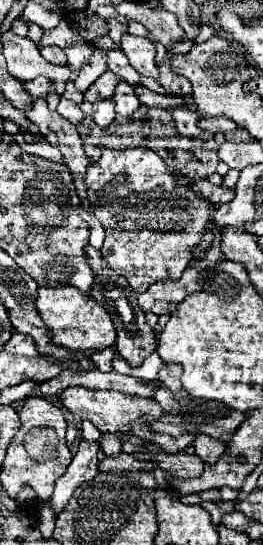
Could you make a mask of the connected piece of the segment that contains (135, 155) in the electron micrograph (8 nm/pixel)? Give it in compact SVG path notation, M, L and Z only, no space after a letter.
M101 148L101 158L91 162L87 168L85 184L89 192L89 204L93 206L93 214L101 220L105 228L105 242L101 254L111 270L125 276L129 286L141 294L157 280L177 280L179 272L183 272L193 258L195 246L199 246L203 234L211 226L211 214L217 204L201 198L193 192L193 182L187 176L175 176L173 172L165 170L165 162L159 158L157 152L149 148L127 148L127 150L113 150Z

